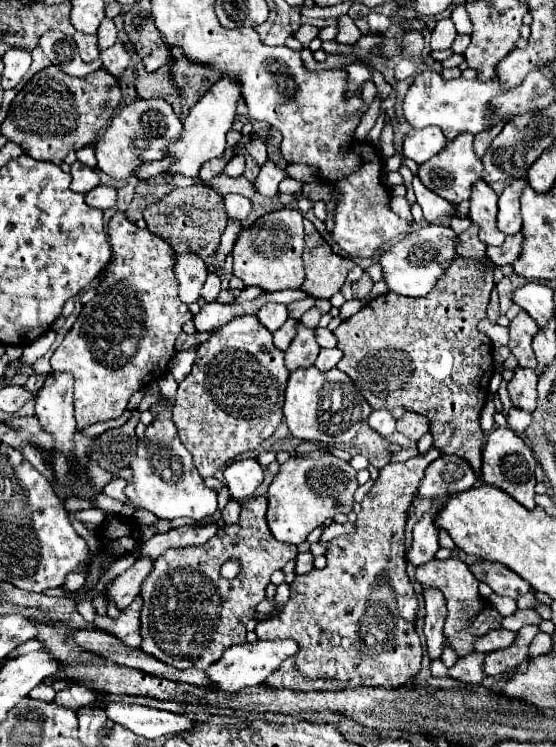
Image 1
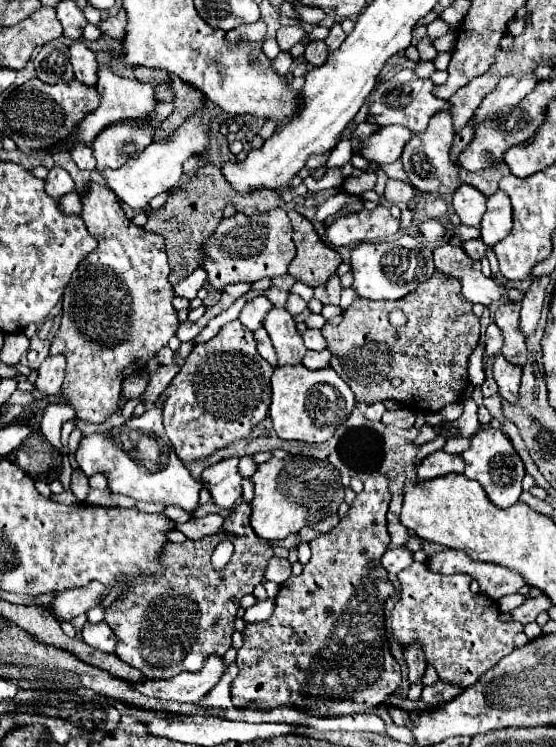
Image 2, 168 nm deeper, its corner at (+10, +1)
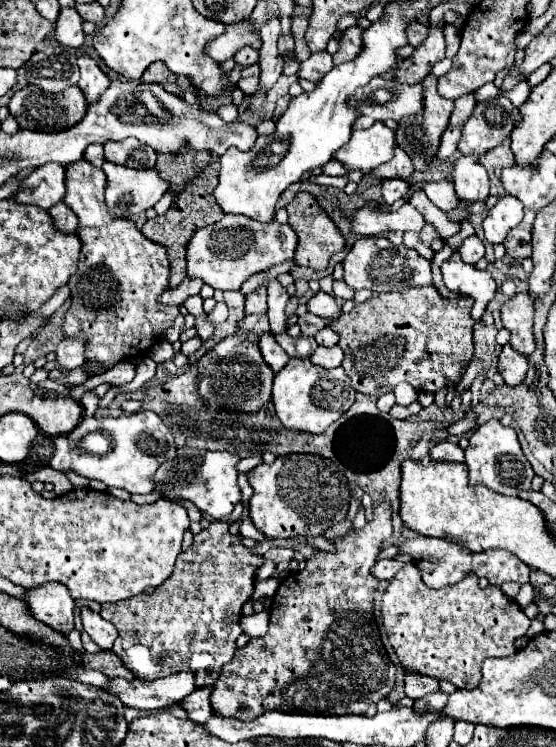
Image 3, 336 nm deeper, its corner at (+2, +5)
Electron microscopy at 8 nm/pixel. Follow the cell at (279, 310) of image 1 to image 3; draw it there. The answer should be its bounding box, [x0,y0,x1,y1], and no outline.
[246,288,266,314]

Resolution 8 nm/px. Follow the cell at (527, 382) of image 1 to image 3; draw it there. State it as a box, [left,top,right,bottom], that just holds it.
[498,344,528,388]

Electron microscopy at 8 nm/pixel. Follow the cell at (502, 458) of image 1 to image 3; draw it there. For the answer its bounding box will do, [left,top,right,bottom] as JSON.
[466,420,534,496]

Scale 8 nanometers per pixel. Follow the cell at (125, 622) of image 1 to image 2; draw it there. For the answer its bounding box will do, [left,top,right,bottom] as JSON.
[82,622,116,652]

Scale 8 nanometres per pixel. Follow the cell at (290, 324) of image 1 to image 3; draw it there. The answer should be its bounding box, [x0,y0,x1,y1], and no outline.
[258,332,290,372]

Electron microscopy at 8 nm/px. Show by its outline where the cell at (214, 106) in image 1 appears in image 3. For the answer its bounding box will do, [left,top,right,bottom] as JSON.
[104,162,168,216]

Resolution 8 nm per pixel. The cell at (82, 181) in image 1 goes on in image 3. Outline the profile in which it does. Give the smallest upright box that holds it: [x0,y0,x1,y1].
[16,164,66,210]

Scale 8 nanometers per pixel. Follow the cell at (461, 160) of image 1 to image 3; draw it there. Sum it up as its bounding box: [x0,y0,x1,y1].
[396,74,454,170]

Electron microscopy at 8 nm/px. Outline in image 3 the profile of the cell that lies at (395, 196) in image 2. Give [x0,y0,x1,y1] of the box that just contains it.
[382,178,408,206]

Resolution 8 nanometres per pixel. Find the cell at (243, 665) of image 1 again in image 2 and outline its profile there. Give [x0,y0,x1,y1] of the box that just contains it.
[132,656,226,704]

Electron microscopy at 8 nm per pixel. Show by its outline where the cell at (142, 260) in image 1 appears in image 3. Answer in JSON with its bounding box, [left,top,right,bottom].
[62,160,180,372]

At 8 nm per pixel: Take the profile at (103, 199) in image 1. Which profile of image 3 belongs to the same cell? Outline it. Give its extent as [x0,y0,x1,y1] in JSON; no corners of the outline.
[48,202,78,232]

